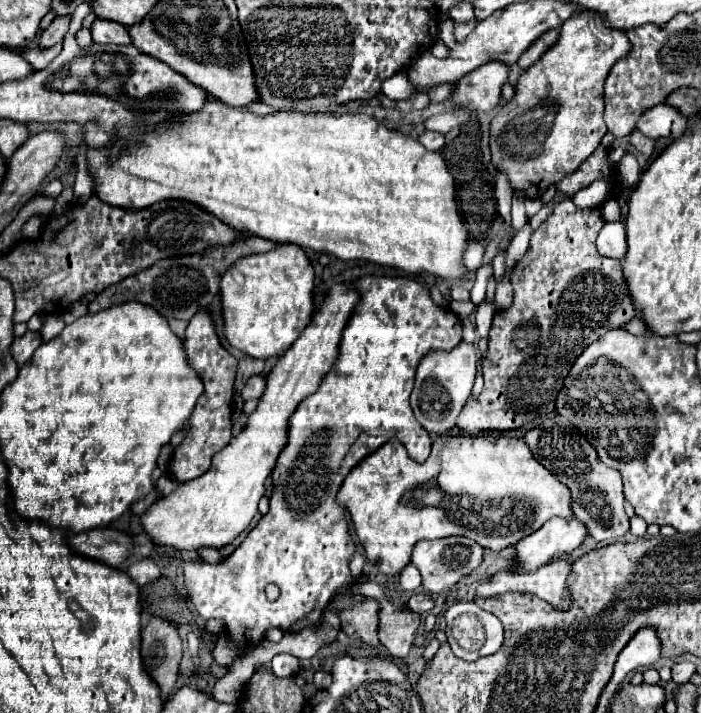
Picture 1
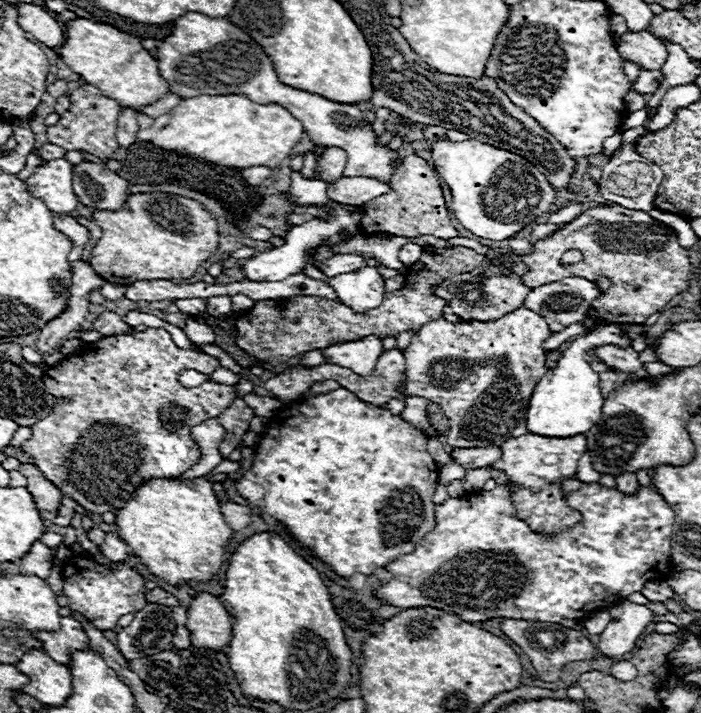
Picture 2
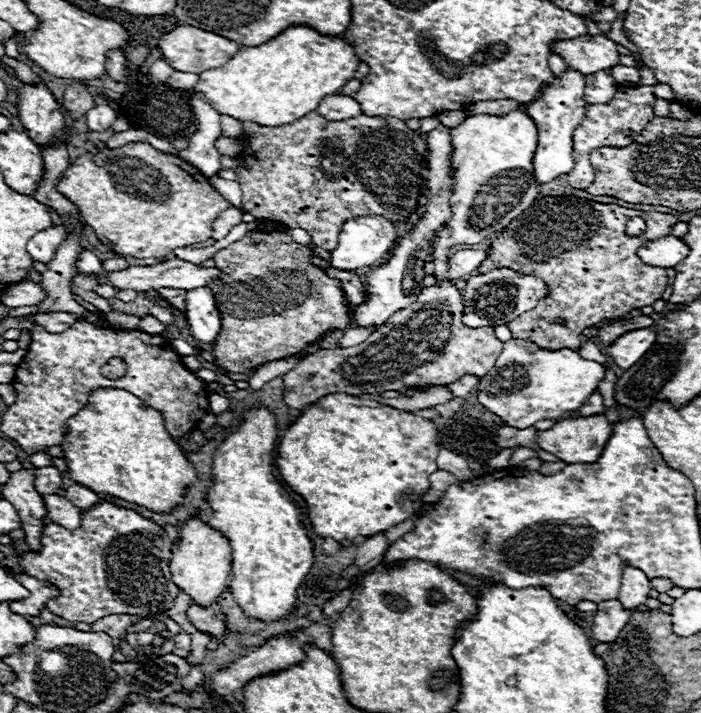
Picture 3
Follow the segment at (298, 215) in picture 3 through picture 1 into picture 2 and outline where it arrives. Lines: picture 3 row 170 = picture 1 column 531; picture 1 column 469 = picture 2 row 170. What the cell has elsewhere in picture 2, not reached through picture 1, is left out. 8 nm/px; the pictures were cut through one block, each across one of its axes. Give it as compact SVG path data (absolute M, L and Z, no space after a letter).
M410 156L412 160L404 160L404 166L392 176L392 192L382 194L380 198L374 198L372 202L364 204L364 234L378 234L388 232L394 236L422 236L432 234L436 238L456 238L460 236L458 230L452 226L440 182L436 178L436 172L426 164L426 160L418 156Z

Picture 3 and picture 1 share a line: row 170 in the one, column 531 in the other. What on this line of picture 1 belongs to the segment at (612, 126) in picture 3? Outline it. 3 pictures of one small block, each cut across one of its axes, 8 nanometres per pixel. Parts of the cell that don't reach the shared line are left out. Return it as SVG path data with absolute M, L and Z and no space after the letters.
M554 560L534 572L512 572L500 570L484 580L476 596L494 596L504 592L528 592L554 604L556 608L570 608L570 596L566 592L566 576L572 564L566 560Z

